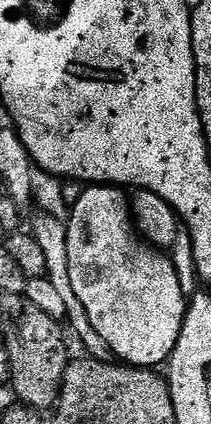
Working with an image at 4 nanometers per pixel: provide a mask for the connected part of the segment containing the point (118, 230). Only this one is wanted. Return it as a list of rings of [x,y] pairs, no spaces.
[[[116,185],[86,186],[71,204],[66,237],[71,286],[86,309],[91,325],[103,337],[112,354],[130,367],[157,369],[160,363],[161,366],[168,364],[183,329],[186,288],[179,281],[179,273],[175,273],[172,258],[138,236],[126,192]]]

